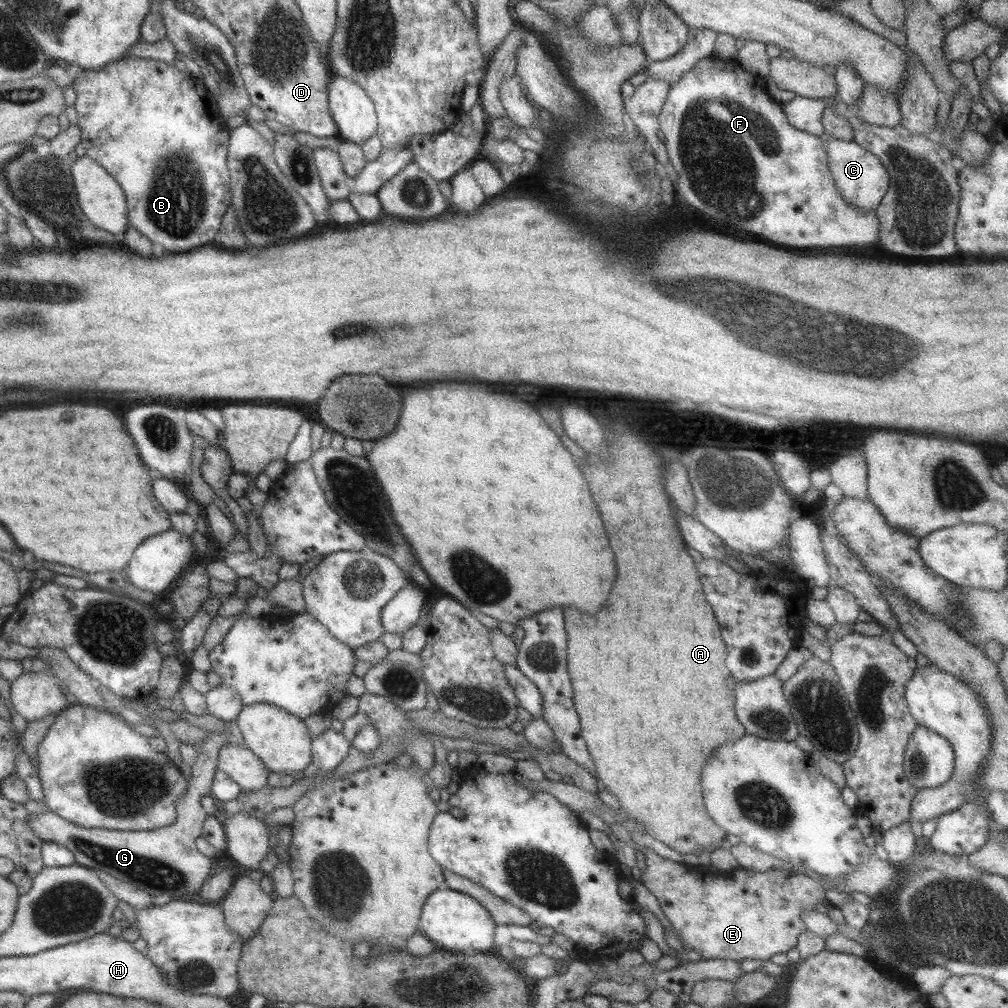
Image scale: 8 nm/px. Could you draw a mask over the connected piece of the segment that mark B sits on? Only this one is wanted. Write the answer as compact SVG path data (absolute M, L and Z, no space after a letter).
M124 58L115 63L107 64L97 70L79 69L72 82L76 98L72 106L76 110L77 123L80 130L80 143L85 155L100 164L118 182L124 192L127 206L128 226L141 232L151 245L158 250L169 253L183 253L205 244L212 244L221 224L221 218L231 200L230 178L228 175L226 156L228 136L225 119L217 110L216 99L203 86L201 78L192 77L185 70L178 70L173 65L151 58Z

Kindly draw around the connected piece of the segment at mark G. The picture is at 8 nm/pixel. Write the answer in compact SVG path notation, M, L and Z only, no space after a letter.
M228 723L222 732L209 732L209 735L202 741L202 744L200 744L201 752L196 754L195 761L192 766L190 766L191 778L186 782L187 791L185 791L183 797L174 800L176 820L171 825L164 826L161 829L140 831L83 828L82 826L77 826L60 818L53 812L47 811L37 815L30 814L27 820L29 828L31 828L31 831L39 840L55 842L61 846L67 847L73 853L75 863L81 866L89 869L103 869L103 871L107 871L108 874L111 874L111 876L117 878L117 880L128 883L138 890L151 894L151 896L165 892L168 893L173 900L192 900L196 897L201 886L211 877L211 870L213 870L213 864L215 862L214 858L209 858L201 854L201 852L195 848L195 838L201 835L202 826L205 824L205 820L208 817L205 810L200 806L199 798L203 798L203 796L207 796L209 792L211 792L213 776L217 769L218 751L221 749L221 746L227 745L228 743Z

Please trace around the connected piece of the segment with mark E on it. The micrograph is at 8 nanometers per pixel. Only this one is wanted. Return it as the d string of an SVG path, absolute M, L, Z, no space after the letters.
M639 847L644 855L645 869L634 873L635 878L658 900L665 918L681 936L681 945L694 950L703 959L768 960L773 954L785 954L797 944L797 936L805 932L801 912L813 910L817 904L826 905L824 886L817 880L795 874L790 867L757 872L737 868L729 876L701 876L695 867L662 858L647 847Z

